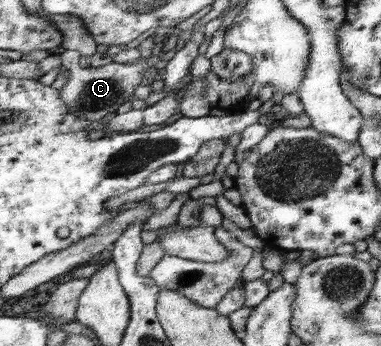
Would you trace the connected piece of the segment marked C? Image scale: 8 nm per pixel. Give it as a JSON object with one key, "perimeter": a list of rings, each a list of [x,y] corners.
{"perimeter":[[[65,50],[60,52],[62,65],[67,67],[69,71],[69,80],[63,86],[63,90],[59,95],[61,101],[69,106],[69,113],[73,113],[75,117],[87,119],[87,121],[97,122],[104,117],[110,117],[111,113],[115,113],[117,108],[124,102],[131,101],[134,91],[139,87],[142,78],[142,71],[155,66],[162,56],[148,55],[147,58],[139,56],[131,63],[111,62],[109,64],[92,67],[79,60],[75,50]]]}

